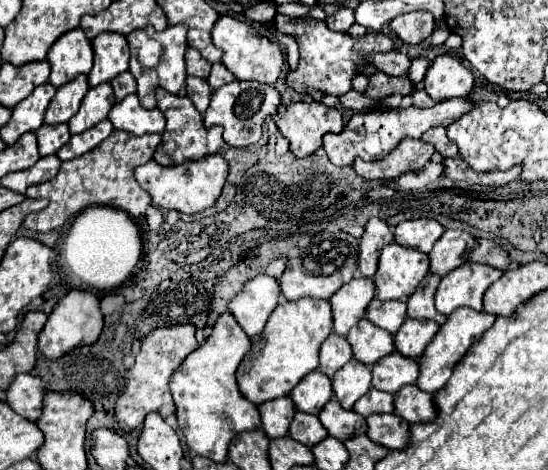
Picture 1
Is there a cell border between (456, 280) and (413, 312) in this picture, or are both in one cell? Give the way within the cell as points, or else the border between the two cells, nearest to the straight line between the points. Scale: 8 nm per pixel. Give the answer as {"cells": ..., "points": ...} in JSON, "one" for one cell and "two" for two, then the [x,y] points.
{"cells":"two","points":[[441,277],[441,282],[438,284],[438,289],[435,293],[435,307],[436,310],[438,310],[438,312],[445,314],[447,317]]}

